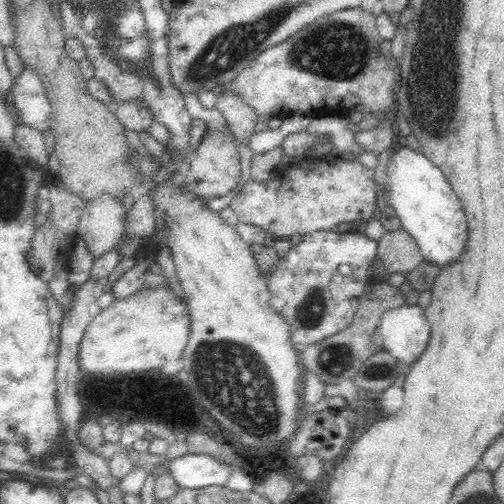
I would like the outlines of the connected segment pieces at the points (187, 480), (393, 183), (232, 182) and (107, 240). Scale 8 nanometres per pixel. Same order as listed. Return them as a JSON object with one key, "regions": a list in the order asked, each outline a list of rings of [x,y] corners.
{"regions":[[[[184,453],[168,464],[169,473],[181,488],[197,489],[205,486],[225,486],[228,477],[239,469],[236,463],[220,462],[209,454]]],[[[396,148],[388,160],[389,205],[420,248],[423,261],[446,267],[460,259],[468,241],[468,223],[458,195],[452,190],[443,172],[420,150]]],[[[207,130],[207,133],[203,133],[195,157],[186,175],[181,177],[181,182],[196,196],[204,196],[211,200],[214,197],[226,195],[235,188],[240,180],[240,173],[240,157],[232,137],[226,133]]],[[[102,194],[87,203],[80,216],[77,235],[95,260],[122,244],[125,214],[122,201],[109,194]]]]}

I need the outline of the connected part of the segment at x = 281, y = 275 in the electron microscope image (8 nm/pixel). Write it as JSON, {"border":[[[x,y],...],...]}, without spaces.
{"border":[[[354,228],[344,232],[343,234],[338,234],[338,232],[332,231],[315,231],[303,236],[303,241],[300,244],[293,246],[286,255],[279,258],[278,263],[275,268],[266,276],[268,280],[268,289],[270,293],[270,307],[282,316],[282,319],[288,323],[290,327],[290,343],[292,344],[302,344],[306,347],[308,345],[314,344],[319,340],[324,340],[328,336],[333,334],[338,334],[342,332],[345,328],[348,328],[350,324],[354,321],[356,317],[356,312],[358,311],[360,296],[363,296],[363,292],[368,288],[371,279],[368,277],[368,268],[372,266],[373,262],[377,258],[378,244],[374,240],[370,240],[365,235],[361,235],[355,231]]]}

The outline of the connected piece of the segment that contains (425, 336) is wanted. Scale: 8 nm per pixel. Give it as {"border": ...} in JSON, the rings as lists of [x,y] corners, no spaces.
{"border":[[[405,304],[384,312],[378,329],[385,350],[407,366],[419,359],[431,337],[425,310],[418,305]]]}

